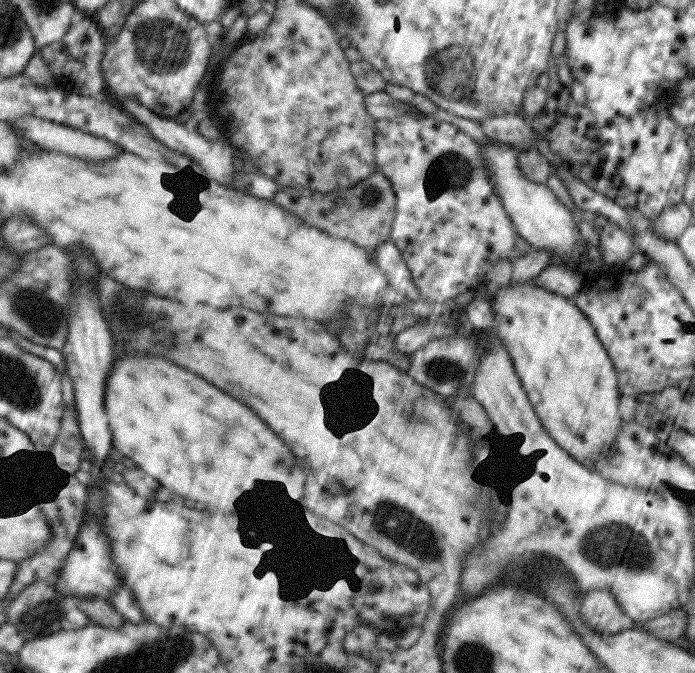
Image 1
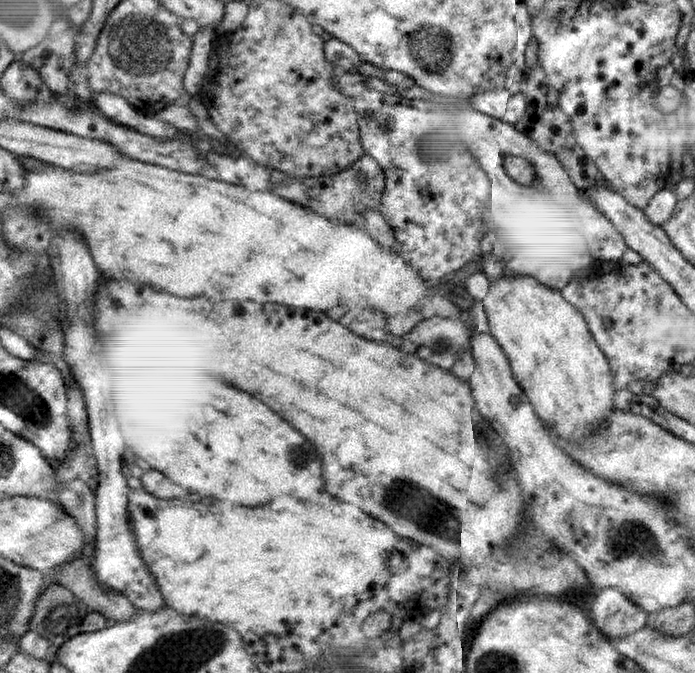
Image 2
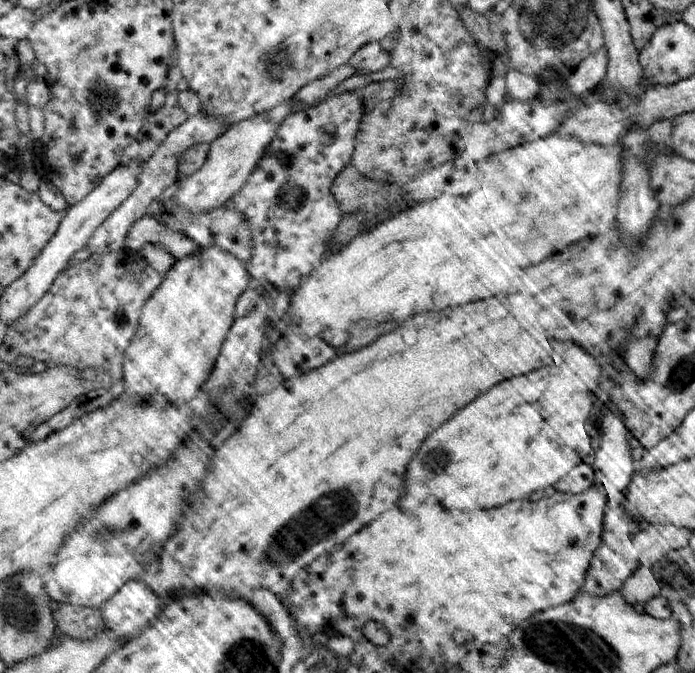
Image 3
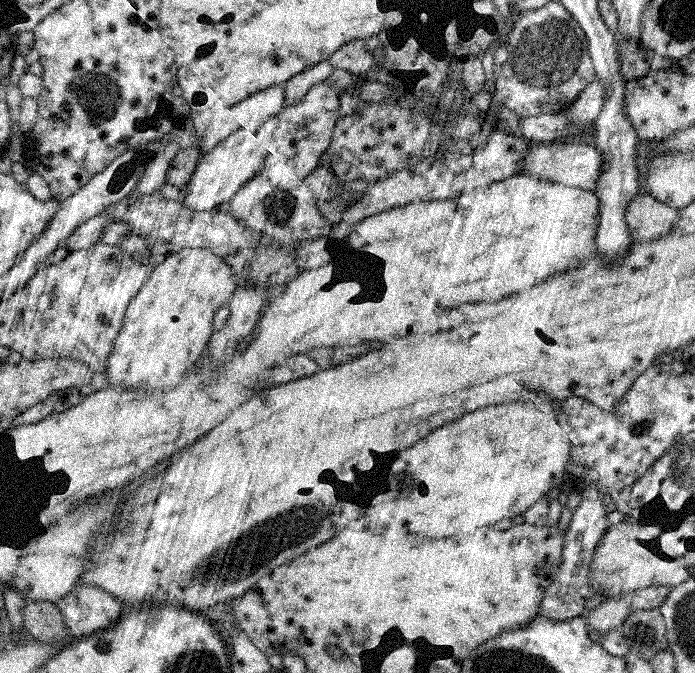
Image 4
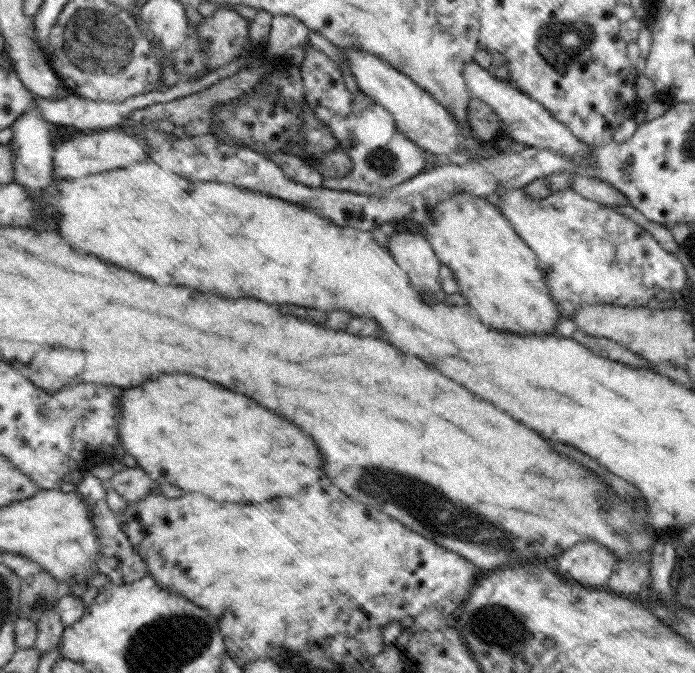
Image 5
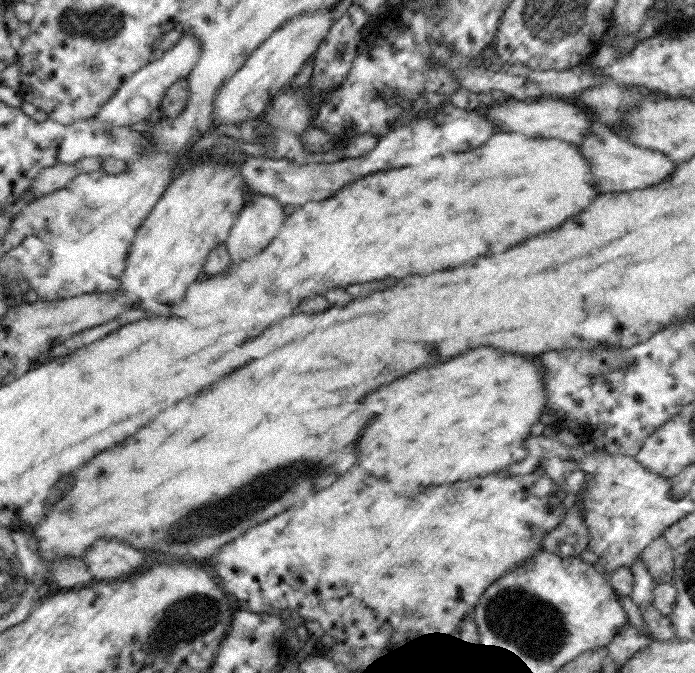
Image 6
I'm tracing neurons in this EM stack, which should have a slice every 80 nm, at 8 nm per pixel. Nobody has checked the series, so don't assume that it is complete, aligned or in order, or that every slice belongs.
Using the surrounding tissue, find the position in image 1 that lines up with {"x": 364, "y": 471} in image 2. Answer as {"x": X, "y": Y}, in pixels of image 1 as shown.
{"x": 352, "y": 488}

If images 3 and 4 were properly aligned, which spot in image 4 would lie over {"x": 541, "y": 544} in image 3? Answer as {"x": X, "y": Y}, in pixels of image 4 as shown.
{"x": 501, "y": 574}

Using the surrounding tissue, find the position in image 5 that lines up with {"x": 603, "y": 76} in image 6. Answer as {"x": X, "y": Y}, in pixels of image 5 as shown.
{"x": 54, "y": 110}

